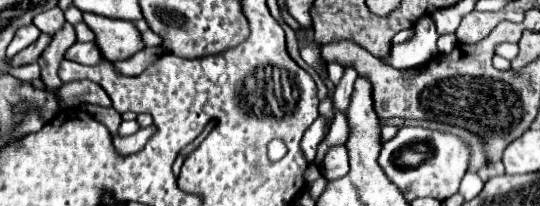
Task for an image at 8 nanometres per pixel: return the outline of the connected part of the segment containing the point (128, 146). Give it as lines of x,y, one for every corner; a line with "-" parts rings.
154,124
146,126
146,128
140,128
136,134
128,136
128,138
122,138
122,136
114,136
114,146
118,148
120,154
132,154
132,152
138,152
146,146
146,142
154,136
156,127

